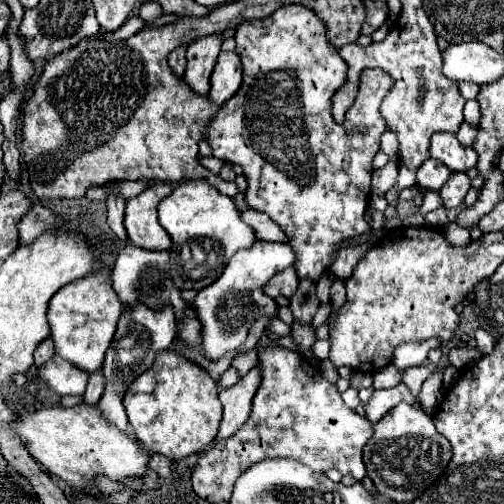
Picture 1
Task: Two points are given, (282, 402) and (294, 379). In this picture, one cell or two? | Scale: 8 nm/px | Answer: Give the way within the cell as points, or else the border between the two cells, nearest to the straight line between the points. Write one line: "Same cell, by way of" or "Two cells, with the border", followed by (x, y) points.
Same cell, by way of (283, 401)

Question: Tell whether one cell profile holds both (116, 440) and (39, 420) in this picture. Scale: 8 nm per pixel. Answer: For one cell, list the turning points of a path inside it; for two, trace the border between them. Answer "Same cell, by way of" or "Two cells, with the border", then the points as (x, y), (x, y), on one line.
Same cell, by way of (97, 447)

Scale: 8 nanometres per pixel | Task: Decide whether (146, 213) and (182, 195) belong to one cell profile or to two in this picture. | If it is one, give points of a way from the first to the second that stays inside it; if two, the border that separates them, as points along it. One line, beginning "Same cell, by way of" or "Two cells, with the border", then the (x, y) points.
Two cells, with the border (170, 250), (172, 238), (168, 235), (166, 229), (160, 225), (157, 210), (158, 205), (166, 197), (170, 196), (174, 185)

